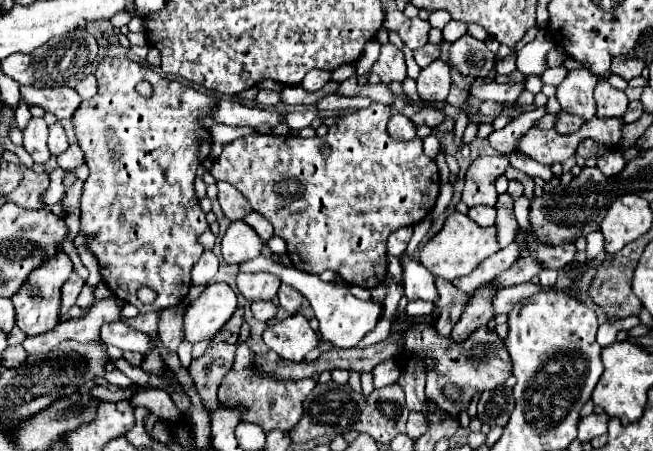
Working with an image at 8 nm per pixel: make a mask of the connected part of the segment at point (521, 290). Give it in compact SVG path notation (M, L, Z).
M526 282L526 284L520 284L520 286L508 286L504 290L498 290L498 294L494 298L494 312L496 314L508 314L520 300L530 298L532 294L538 294L538 292L544 292L544 290L556 290L556 288Z

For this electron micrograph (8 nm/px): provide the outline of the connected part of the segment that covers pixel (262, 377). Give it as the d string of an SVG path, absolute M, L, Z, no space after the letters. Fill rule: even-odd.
M246 344L238 346L234 364L230 372L224 376L222 384L218 386L218 402L230 410L244 408L240 420L258 424L264 430L264 434L272 430L290 432L296 426L296 422L302 418L304 412L302 402L312 392L316 382L312 378L284 382L284 378L272 378L272 374L256 374L256 370L252 370L252 354L254 352Z

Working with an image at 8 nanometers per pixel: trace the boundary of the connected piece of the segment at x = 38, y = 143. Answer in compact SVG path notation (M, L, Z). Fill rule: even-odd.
M30 118L28 126L24 128L24 148L34 158L34 162L46 162L50 158L46 138L48 138L48 124L44 118Z

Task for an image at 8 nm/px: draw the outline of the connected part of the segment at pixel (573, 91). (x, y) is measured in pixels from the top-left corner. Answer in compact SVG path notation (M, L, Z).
M568 70L562 84L556 86L556 98L564 112L590 120L596 116L594 88L598 78L590 70Z

